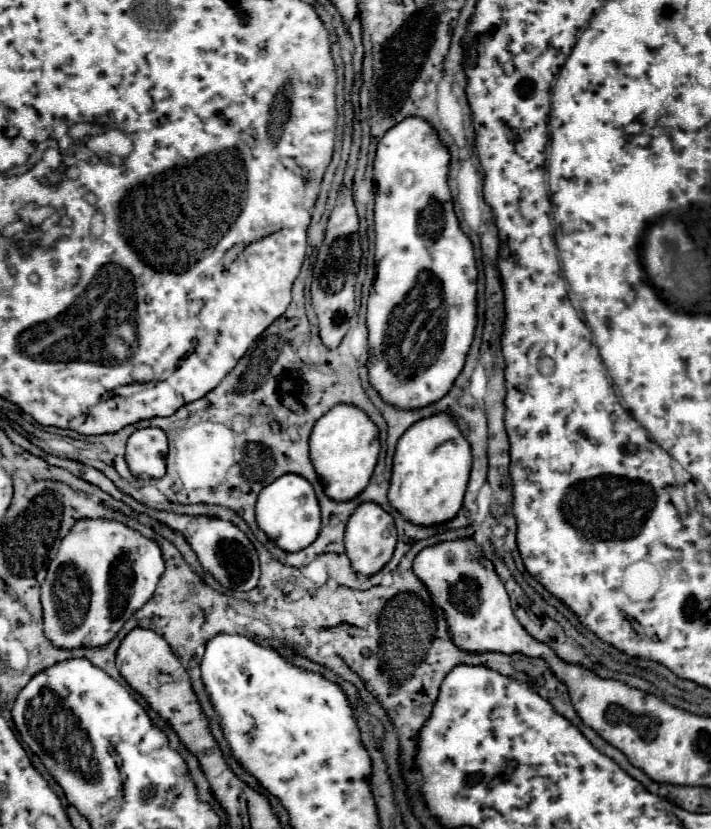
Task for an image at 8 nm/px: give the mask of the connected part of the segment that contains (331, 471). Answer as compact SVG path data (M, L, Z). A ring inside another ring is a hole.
M338 404L326 412L310 436L310 460L324 486L324 492L334 502L354 500L366 486L374 472L380 454L378 428L370 418L352 404Z

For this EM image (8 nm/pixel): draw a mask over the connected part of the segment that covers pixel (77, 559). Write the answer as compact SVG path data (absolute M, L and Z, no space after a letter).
M78 520L72 532L62 540L58 556L50 562L42 584L44 636L60 650L102 648L110 644L122 626L152 598L154 588L164 572L164 560L156 542L130 530L120 522Z

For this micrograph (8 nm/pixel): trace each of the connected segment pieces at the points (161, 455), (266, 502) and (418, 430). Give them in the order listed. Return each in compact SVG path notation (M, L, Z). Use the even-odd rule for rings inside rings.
M160 428L136 430L126 444L126 462L136 478L162 478L166 474L168 440Z
M284 474L276 478L258 494L256 522L268 540L284 552L298 552L310 546L320 530L320 506L310 482L298 474Z
M436 414L420 420L412 424L398 440L388 502L416 526L434 526L452 520L462 508L470 464L472 454L468 440L448 414Z

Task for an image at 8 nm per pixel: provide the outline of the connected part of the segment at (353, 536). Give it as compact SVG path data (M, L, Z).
M372 502L360 504L346 524L344 546L346 546L346 554L348 554L350 564L354 566L356 574L362 574L362 576L378 574L390 562L396 542L398 542L398 536L396 536L394 520L378 504L372 504Z

